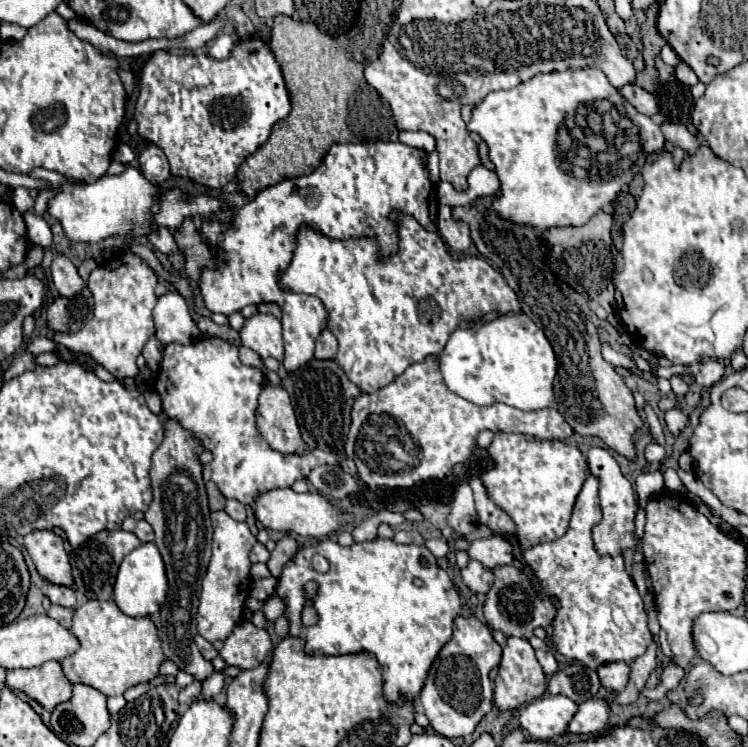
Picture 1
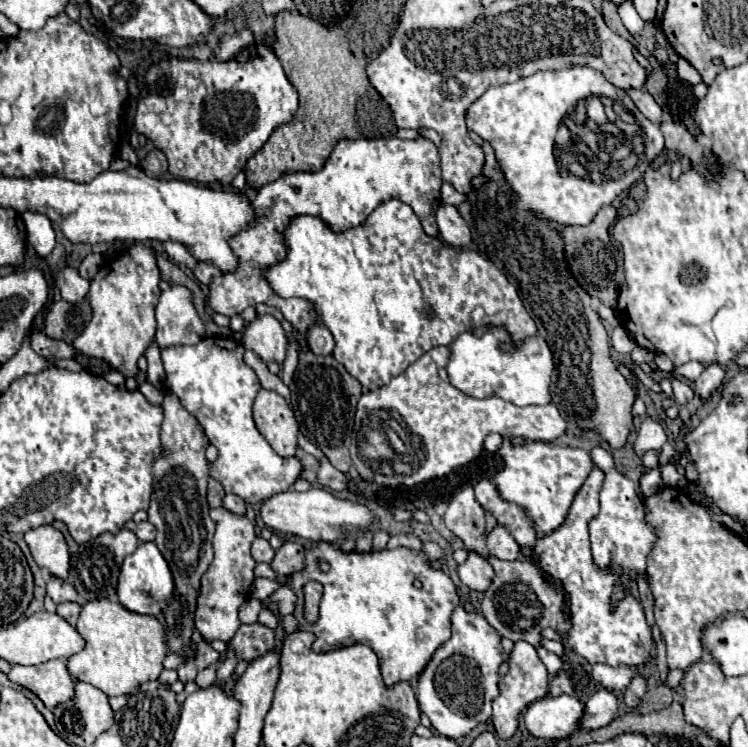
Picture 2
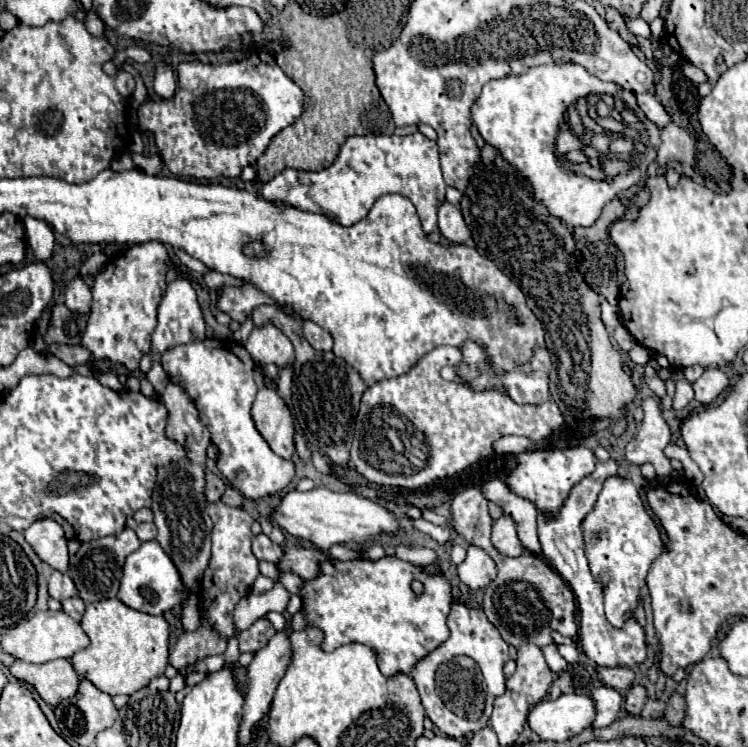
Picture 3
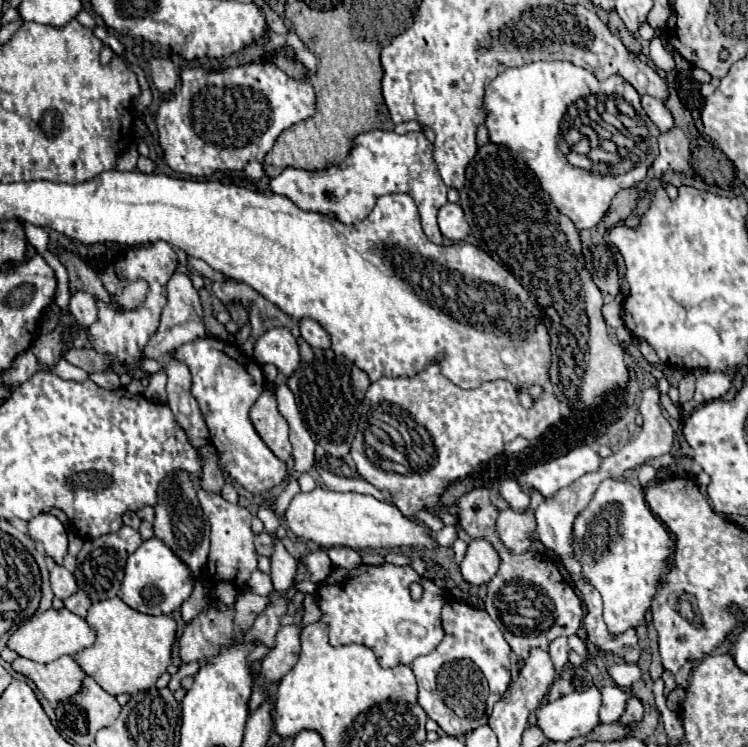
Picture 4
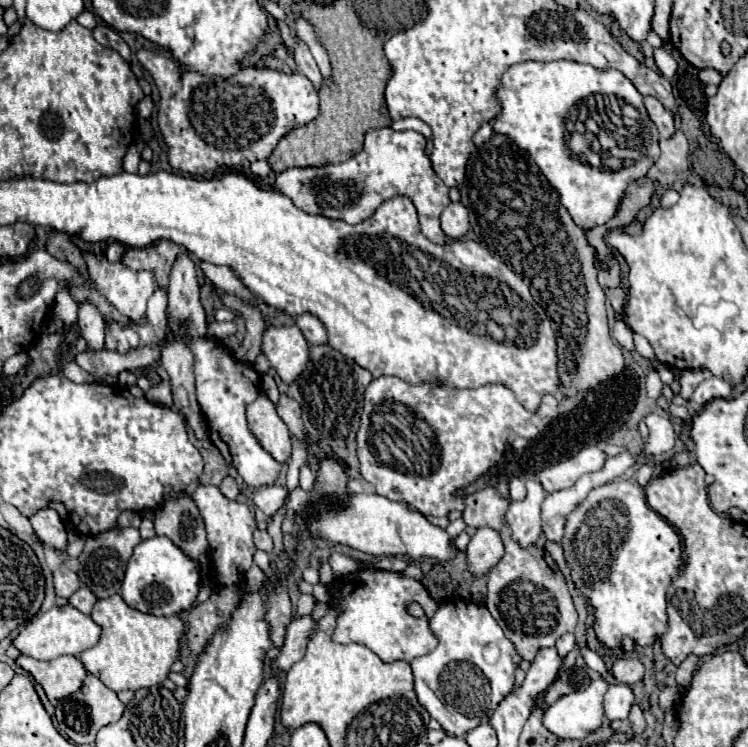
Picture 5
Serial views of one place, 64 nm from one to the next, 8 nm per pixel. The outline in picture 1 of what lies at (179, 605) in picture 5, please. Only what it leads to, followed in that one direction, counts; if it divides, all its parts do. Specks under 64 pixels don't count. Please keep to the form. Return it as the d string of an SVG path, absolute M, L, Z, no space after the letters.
M152 542L140 544L120 564L114 584L114 600L118 608L128 616L150 616L160 610L162 602L166 600L166 594L168 594L168 578L156 544Z

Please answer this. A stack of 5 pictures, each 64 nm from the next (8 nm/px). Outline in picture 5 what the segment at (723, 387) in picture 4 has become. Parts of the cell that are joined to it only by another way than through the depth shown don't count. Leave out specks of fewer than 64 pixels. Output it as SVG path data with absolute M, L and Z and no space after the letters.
M712 376L712 378L704 380L704 382L694 390L692 400L694 400L696 404L706 406L708 402L712 402L712 400L716 400L716 398L726 398L726 400L728 400L730 396L732 396L732 384L726 382L726 380L722 380L722 378Z

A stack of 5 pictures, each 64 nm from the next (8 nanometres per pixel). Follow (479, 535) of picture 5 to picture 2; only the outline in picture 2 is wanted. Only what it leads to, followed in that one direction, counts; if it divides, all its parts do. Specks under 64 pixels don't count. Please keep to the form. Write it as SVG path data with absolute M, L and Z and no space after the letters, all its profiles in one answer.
M468 552L468 558L464 564L458 566L458 576L460 580L470 588L470 590L478 590L484 592L488 590L488 586L492 584L494 578L494 568L492 564L480 556L478 552Z

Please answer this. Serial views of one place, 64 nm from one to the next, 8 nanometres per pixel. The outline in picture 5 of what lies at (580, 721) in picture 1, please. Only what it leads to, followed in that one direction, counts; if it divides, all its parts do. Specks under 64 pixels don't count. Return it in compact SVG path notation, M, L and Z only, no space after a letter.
M612 684L604 698L604 712L606 720L626 720L628 712L634 704L634 692L628 684Z

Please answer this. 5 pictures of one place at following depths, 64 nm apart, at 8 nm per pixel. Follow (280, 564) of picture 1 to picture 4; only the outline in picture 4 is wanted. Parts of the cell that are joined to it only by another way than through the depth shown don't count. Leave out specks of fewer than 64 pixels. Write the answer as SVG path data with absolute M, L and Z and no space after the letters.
M322 550L308 554L308 558L306 558L302 564L310 570L312 580L318 582L318 584L322 584L322 582L328 578L328 574L332 572L332 562L330 562L328 554L322 552Z

